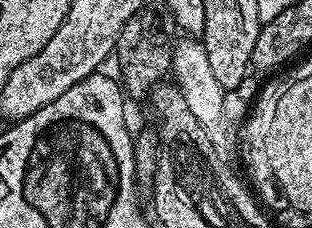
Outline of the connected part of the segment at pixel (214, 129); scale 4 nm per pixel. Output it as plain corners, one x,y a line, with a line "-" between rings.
183,37
174,44
170,74
181,89
185,102
189,105
189,113
193,113
193,117
197,117
197,125
201,125
201,129
205,129
205,137
209,137
209,143
213,145
217,155
223,159
224,163
234,164
239,154
239,144
237,135
228,132
225,125
225,91
213,77
213,72
209,69
206,51
198,38

